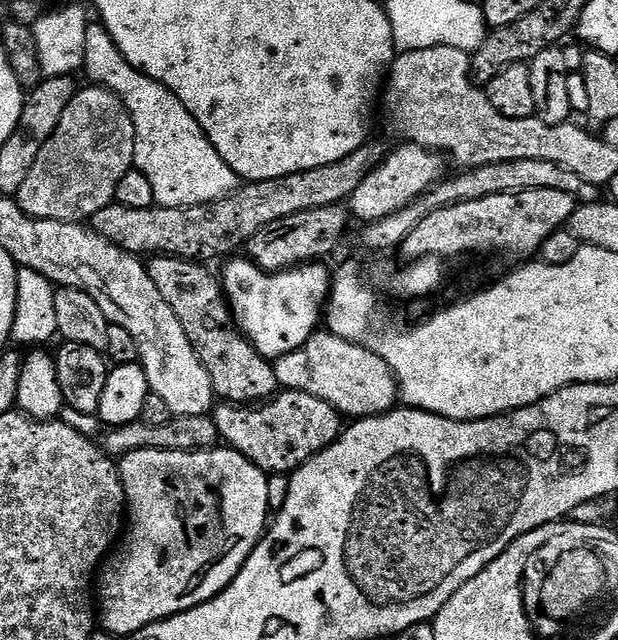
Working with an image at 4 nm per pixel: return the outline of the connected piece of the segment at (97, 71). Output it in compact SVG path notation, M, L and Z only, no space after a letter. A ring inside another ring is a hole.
M99 22L90 23L87 30L83 72L84 75L89 75L88 83L90 85L111 89L121 99L123 106L127 106L135 126L133 166L136 171L143 174L143 178L147 178L147 182L151 182L151 190L155 190L154 205L163 208L199 206L222 200L224 196L229 196L232 192L237 191L239 178L235 174L235 170L231 170L231 166L227 166L227 162L223 162L223 158L219 158L219 150L215 150L215 146L211 146L207 134L201 129L199 122L195 122L195 118L191 118L187 106L183 106L183 102L179 102L179 98L175 98L175 94L171 94L171 90L167 90L167 86L155 82L140 68L133 68L131 62L127 62L127 58L123 58L123 54L115 46L109 31Z

